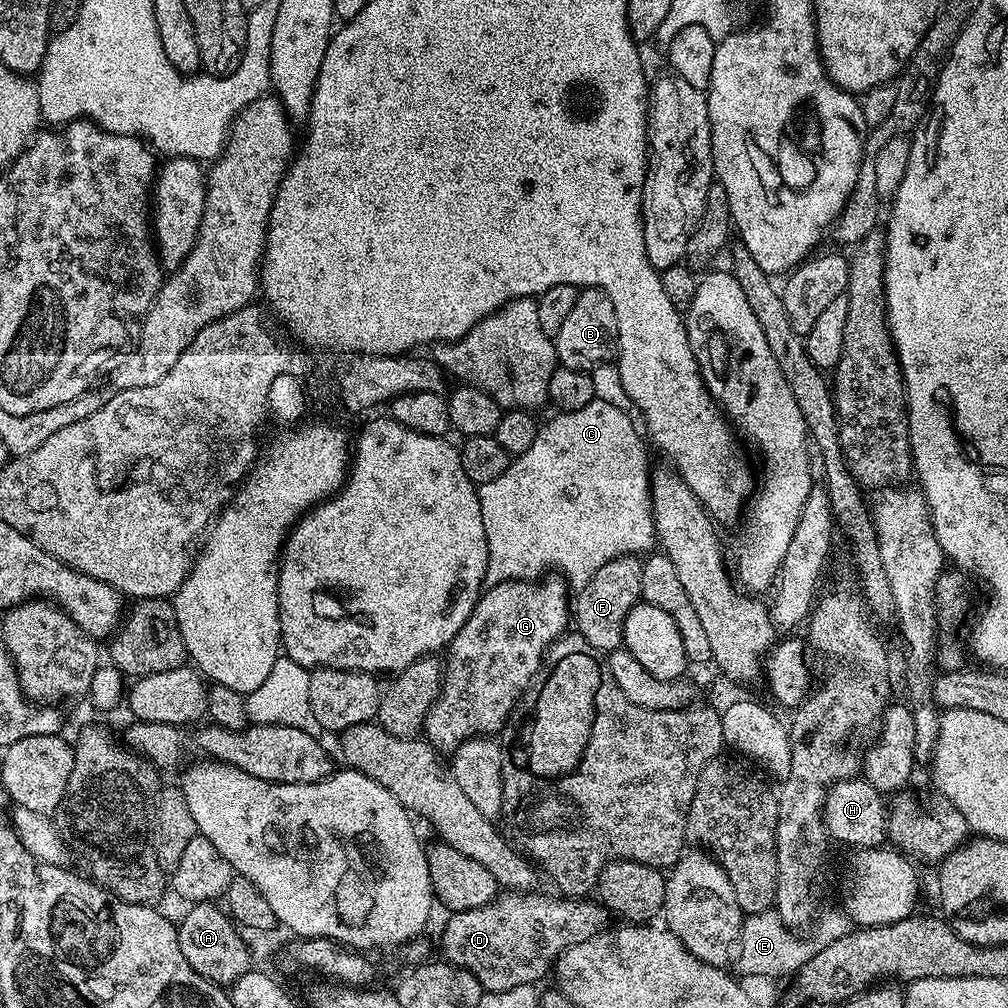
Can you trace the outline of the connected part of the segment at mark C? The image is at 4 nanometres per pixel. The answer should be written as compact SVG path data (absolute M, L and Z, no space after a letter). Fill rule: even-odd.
M597 398L590 401L586 406L582 406L582 410L574 410L573 412L560 412L559 414L556 414L556 417L554 417L553 420L545 426L545 428L543 425L543 427L541 427L539 431L537 431L534 442L530 442L530 446L527 448L526 451L513 455L511 457L508 469L504 471L501 476L499 476L498 478L494 478L494 482L486 482L485 484L479 485L478 491L480 493L480 505L482 506L482 526L486 530L486 546L488 547L488 565L486 566L486 574L484 575L485 585L491 586L494 584L501 584L502 582L506 582L507 580L530 580L533 578L540 578L543 577L545 573L547 573L549 570L560 568L556 570L558 570L559 575L563 577L563 579L566 581L569 589L579 590L586 586L586 582L590 582L590 578L594 578L594 573L596 573L599 568L601 568L602 566L606 566L606 562L610 562L611 560L613 560L614 558L618 558L619 556L626 556L629 554L644 554L649 551L649 549L647 550L647 548L650 547L651 544L653 547L654 529L652 527L652 485L650 483L650 467L648 468L649 449L646 447L645 441L642 439L642 436L642 441L640 441L640 436L638 433L636 433L637 421L635 419L633 420L634 421L632 421L631 418L628 417L627 414L619 408L618 405L611 404L610 401L603 400L603 398Z

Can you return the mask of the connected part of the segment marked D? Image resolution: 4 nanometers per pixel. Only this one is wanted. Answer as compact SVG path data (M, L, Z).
M508 890L497 895L491 904L451 913L440 936L443 959L469 971L484 992L535 985L536 980L553 971L561 952L605 931L604 923L610 916L609 909L595 899L556 896L543 896L540 890Z

